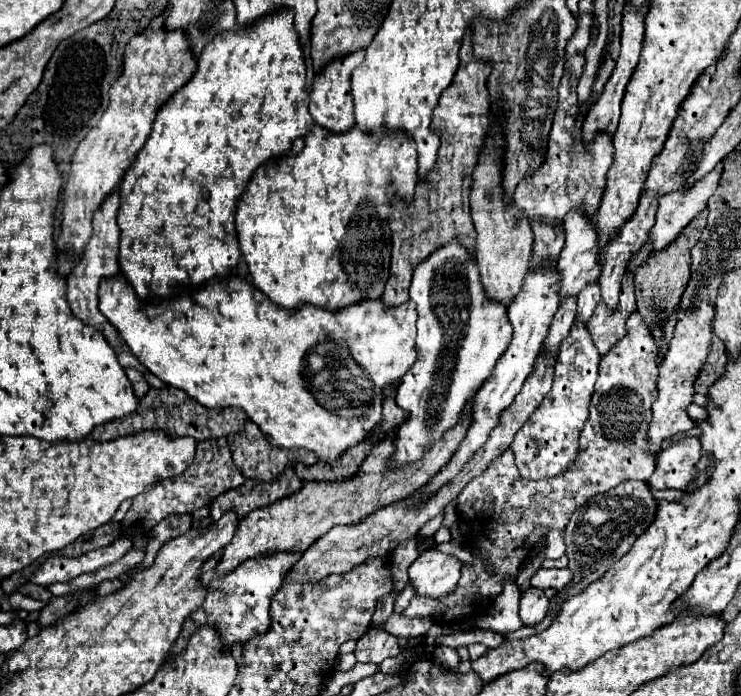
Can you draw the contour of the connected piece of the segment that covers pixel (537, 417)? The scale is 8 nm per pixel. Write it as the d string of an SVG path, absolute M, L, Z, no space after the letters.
M573 326L571 334L563 340L563 350L559 350L559 358L555 362L555 380L551 392L543 398L539 408L531 414L511 442L515 464L523 478L555 478L577 462L579 434L589 416L589 402L593 396L593 384L597 380L599 360L599 352L587 334L587 328Z

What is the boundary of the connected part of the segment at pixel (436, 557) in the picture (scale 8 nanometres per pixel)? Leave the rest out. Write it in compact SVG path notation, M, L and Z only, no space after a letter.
M437 548L421 552L421 556L409 566L409 582L417 596L443 598L455 592L461 576L461 562L455 556L443 554Z

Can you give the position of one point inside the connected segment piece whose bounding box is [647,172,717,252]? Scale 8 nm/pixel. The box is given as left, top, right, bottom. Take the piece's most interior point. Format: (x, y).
(676, 210)

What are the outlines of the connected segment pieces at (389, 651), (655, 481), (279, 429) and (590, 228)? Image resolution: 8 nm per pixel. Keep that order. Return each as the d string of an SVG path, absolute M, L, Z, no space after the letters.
M371 628L371 632L363 634L357 640L357 646L355 646L353 654L355 654L357 662L375 662L375 664L379 664L385 658L399 656L401 648L399 648L395 636L387 634L383 628Z
M695 436L671 442L669 448L659 450L649 486L655 490L697 490L699 486L705 486L711 470L697 470L695 464L701 460L701 456L701 442Z
M119 276L119 278L115 278L115 282L103 284L103 290L99 296L99 310L117 328L119 336L125 340L125 344L131 348L131 352L137 356L137 360L159 380L163 380L169 386L181 388L183 392L187 392L191 398L195 398L199 404L203 404L207 408L241 406L247 412L249 420L255 422L263 430L263 436L267 436L269 444L273 444L277 448L305 448L309 452L315 452L317 460L325 462L325 464L335 462L345 450L349 450L351 446L365 440L379 426L385 386L391 386L397 380L401 380L417 360L417 346L415 346L417 312L415 312L415 304L411 300L397 308L385 308L379 300L375 300L375 302L361 302L359 306L351 306L347 310L337 310L335 314L331 314L327 310L319 310L315 306L303 306L297 312L287 312L283 308L277 308L271 300L267 300L253 284L249 284L237 276L231 276L231 278L225 278L223 282L211 280L211 282L207 282L207 286L199 288L199 290L183 290L175 298L141 304L141 300L135 296L135 290L131 290L131 286Z
M571 210L567 214L567 220L563 224L565 230L565 246L561 250L557 270L559 270L559 300L565 302L567 298L577 298L577 294L587 286L593 284L599 278L599 246L597 246L597 234L595 234L595 222L587 218L581 210Z

